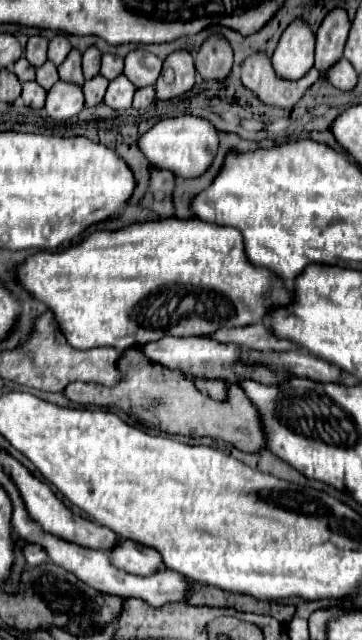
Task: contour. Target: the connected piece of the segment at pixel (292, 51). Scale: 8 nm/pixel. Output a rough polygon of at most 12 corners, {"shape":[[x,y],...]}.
{"shape":[[294,21],[280,37],[272,67],[296,81],[314,65],[314,33]]}

